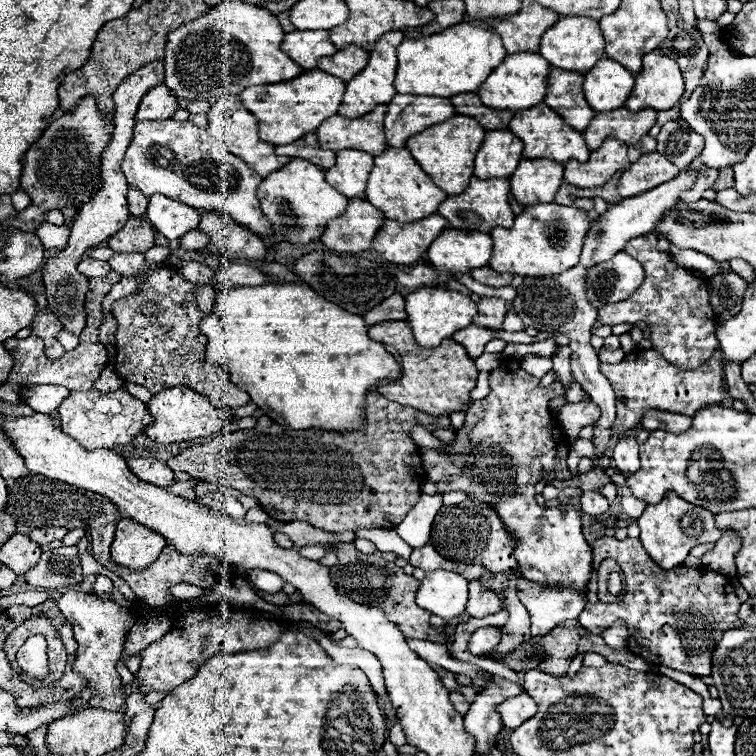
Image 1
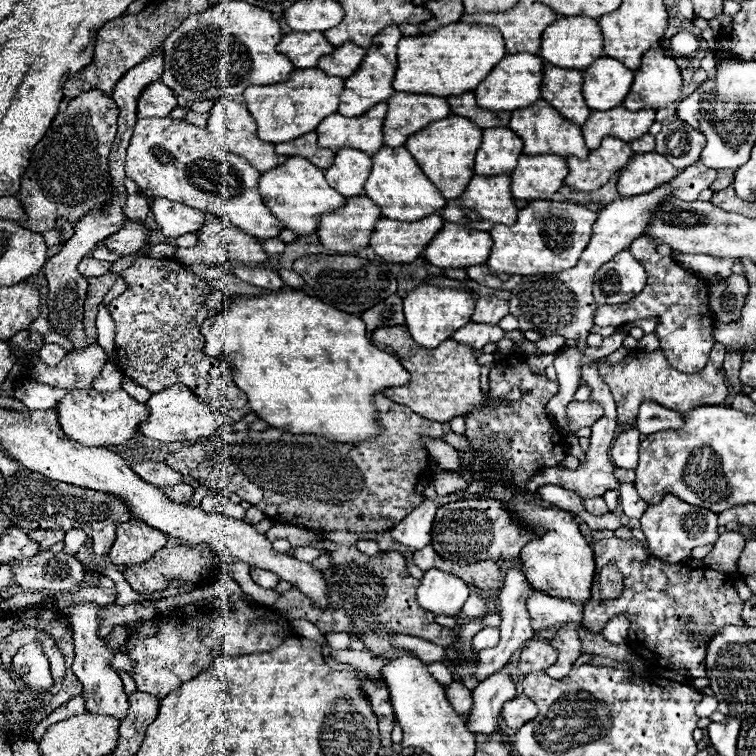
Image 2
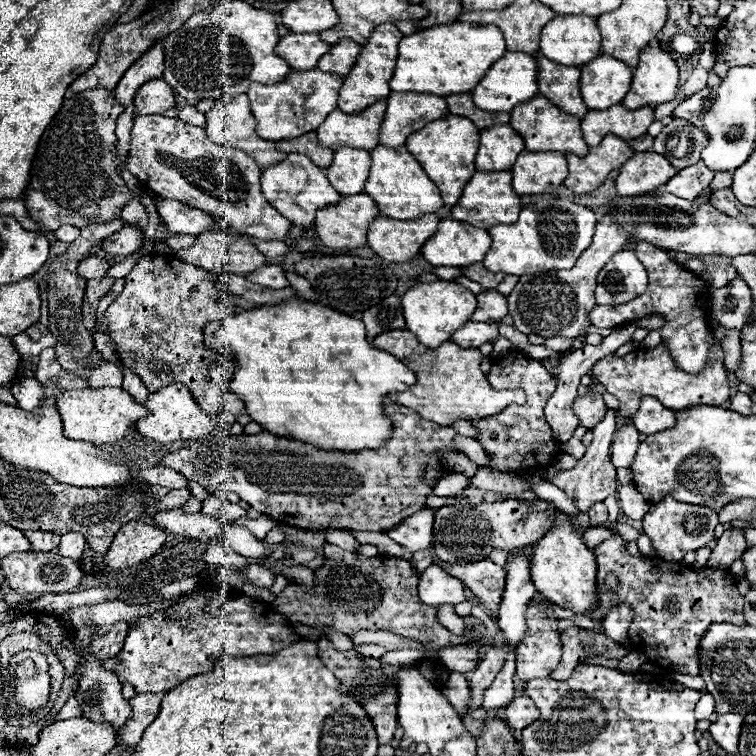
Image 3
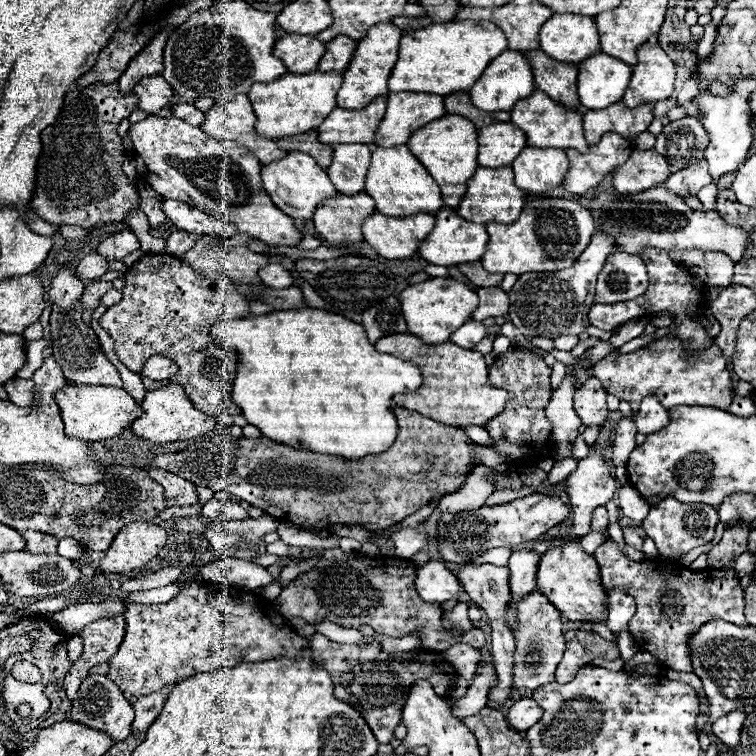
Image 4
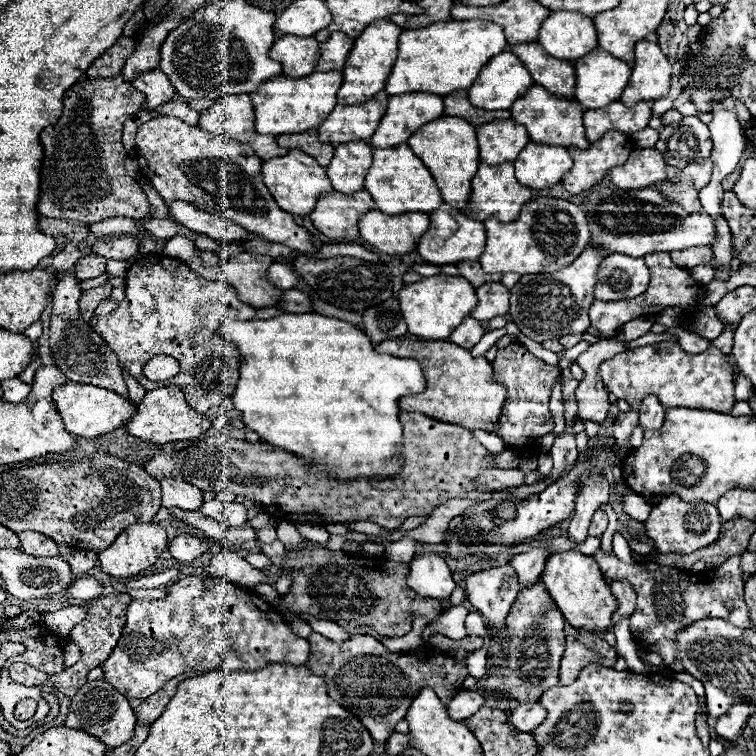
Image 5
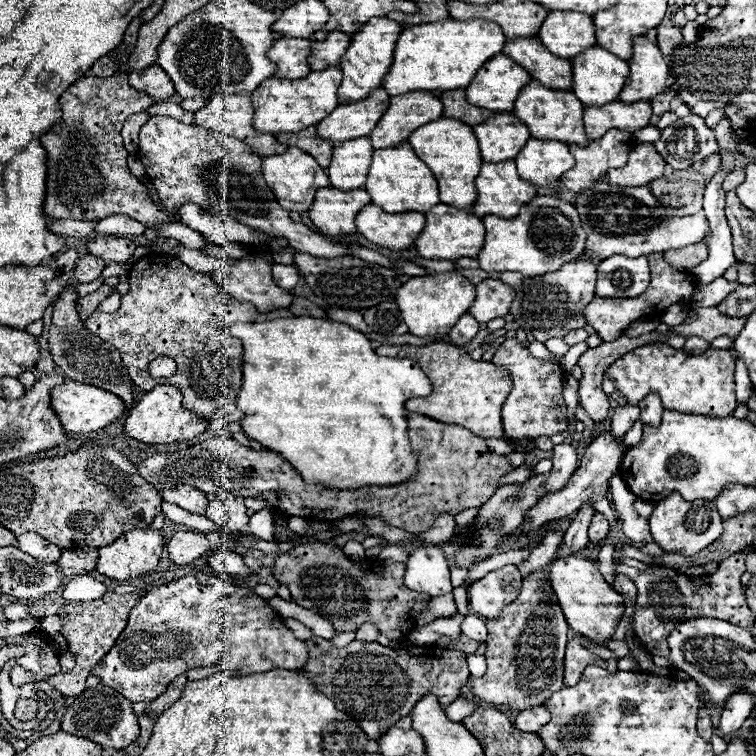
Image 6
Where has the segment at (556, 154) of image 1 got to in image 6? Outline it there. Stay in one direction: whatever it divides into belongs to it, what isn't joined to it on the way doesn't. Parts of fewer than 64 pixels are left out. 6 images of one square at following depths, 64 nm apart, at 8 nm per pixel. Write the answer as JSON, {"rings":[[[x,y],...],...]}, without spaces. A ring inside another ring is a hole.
{"rings":[[[530,80],[530,84],[522,88],[522,92],[518,94],[518,100],[514,104],[514,110],[512,110],[512,114],[518,116],[528,126],[528,130],[534,138],[560,140],[560,142],[578,144],[578,146],[588,144],[584,124],[582,124],[582,112],[584,112],[584,104],[580,104],[580,100],[576,100],[573,92],[546,88],[538,80]]]}

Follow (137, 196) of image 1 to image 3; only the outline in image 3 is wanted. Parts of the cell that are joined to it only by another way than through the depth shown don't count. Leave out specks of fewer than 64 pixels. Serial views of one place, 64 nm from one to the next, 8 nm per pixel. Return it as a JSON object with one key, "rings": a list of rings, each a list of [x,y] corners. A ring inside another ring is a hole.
{"rings":[[[134,198],[132,204],[128,204],[128,206],[122,210],[122,220],[124,220],[124,224],[138,226],[140,230],[146,228],[146,224],[148,224],[148,214],[146,214],[146,210],[144,210],[144,206],[140,204],[138,198]]]}

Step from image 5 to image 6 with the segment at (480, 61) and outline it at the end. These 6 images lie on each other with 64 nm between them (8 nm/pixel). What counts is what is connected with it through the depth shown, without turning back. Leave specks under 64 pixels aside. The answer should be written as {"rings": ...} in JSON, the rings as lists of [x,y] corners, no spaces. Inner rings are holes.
{"rings":[[[438,20],[430,24],[418,24],[404,28],[398,36],[394,62],[382,80],[382,88],[390,96],[398,96],[412,90],[454,90],[466,88],[478,68],[496,56],[506,42],[502,28],[488,20]]]}

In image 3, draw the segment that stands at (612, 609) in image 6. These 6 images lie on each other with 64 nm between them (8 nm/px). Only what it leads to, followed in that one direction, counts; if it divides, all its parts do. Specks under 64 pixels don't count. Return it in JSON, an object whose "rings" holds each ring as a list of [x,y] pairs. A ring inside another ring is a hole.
{"rings":[[[566,514],[556,516],[556,524],[546,532],[542,540],[538,540],[532,548],[532,580],[536,590],[552,604],[566,608],[574,614],[588,614],[598,608],[598,592],[596,592],[596,556],[586,548],[582,538],[572,528]]]}

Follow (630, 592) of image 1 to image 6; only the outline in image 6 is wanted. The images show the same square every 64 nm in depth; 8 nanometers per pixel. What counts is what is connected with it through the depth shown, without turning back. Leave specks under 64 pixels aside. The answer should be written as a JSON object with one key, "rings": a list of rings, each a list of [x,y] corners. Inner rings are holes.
{"rings":[[[736,552],[722,560],[716,574],[704,578],[688,578],[674,568],[650,566],[646,570],[630,568],[630,566],[616,566],[616,574],[626,574],[638,586],[638,602],[636,602],[636,616],[634,616],[634,632],[638,640],[650,654],[668,654],[668,634],[674,630],[676,624],[690,620],[690,618],[720,618],[740,628],[750,630],[754,624],[752,610],[746,604],[746,596],[740,584],[740,576],[746,572],[746,552]]]}

